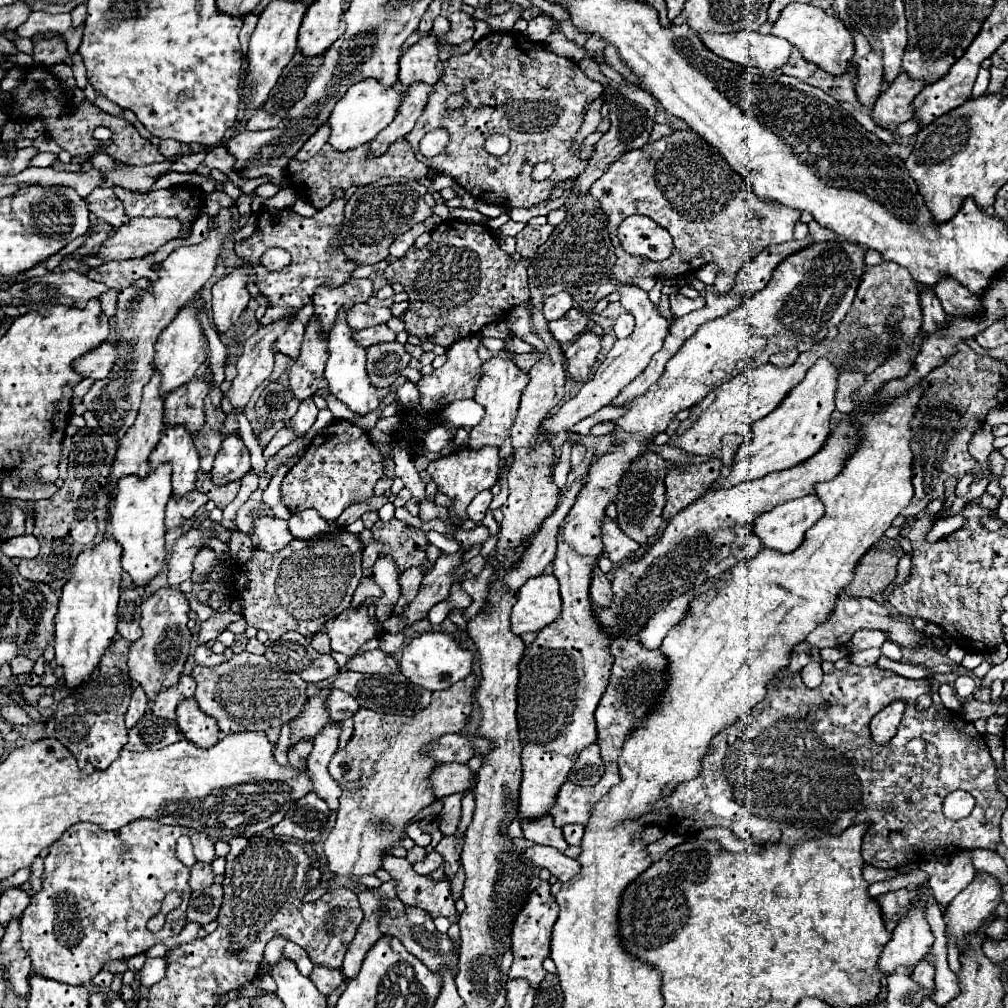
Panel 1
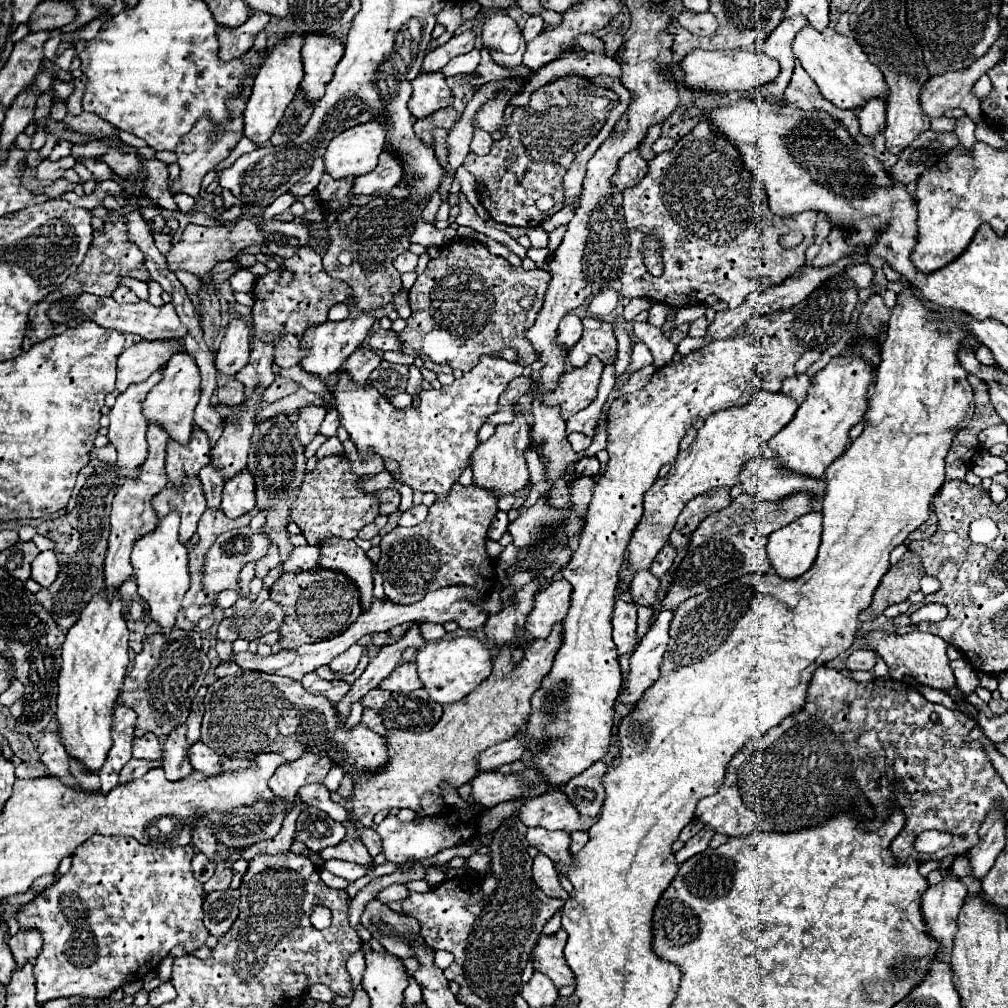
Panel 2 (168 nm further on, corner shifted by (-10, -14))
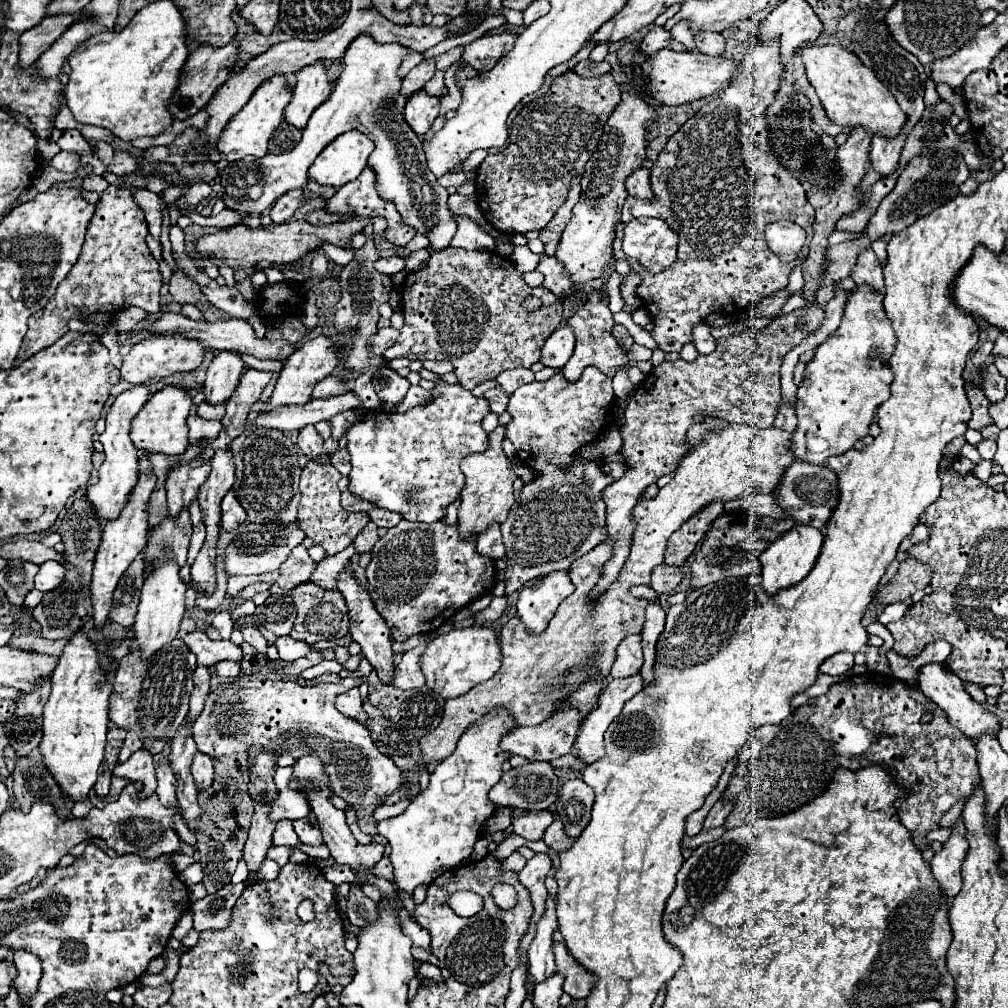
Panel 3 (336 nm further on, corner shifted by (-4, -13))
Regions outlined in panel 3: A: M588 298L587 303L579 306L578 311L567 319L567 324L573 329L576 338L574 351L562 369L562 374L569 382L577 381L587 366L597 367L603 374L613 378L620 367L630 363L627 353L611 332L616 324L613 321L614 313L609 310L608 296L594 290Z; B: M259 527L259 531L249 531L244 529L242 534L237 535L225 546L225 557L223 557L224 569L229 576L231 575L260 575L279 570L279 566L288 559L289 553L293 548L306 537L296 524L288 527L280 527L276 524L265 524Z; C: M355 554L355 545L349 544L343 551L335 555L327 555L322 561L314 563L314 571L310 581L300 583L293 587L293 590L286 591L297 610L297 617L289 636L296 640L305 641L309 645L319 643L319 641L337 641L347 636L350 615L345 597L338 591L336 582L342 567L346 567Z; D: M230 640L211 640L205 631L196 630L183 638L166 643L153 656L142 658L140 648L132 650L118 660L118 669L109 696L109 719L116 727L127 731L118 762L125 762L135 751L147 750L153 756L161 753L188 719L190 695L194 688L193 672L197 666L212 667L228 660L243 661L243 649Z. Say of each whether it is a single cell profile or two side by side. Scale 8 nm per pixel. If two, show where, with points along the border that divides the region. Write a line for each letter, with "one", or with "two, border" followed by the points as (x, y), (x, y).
A: one
B: one
C: two, border (310, 581), (312, 580), (323, 588), (337, 590)
D: two, border (182, 638), (185, 645), (196, 657), (198, 665)

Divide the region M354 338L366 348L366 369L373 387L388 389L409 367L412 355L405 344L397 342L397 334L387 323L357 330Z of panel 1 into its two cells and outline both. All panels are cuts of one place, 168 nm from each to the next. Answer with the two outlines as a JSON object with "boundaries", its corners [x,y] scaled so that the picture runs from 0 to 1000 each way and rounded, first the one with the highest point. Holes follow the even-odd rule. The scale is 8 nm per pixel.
{"boundaries":[[[[378,320],[354,327],[351,335],[364,346],[365,343],[378,341],[378,339],[390,339],[390,337],[393,337],[394,331],[386,325],[384,320]]],[[[390,337],[365,343],[363,346],[363,366],[368,382],[372,385],[385,386],[400,367],[406,364],[409,352],[403,342]]]]}

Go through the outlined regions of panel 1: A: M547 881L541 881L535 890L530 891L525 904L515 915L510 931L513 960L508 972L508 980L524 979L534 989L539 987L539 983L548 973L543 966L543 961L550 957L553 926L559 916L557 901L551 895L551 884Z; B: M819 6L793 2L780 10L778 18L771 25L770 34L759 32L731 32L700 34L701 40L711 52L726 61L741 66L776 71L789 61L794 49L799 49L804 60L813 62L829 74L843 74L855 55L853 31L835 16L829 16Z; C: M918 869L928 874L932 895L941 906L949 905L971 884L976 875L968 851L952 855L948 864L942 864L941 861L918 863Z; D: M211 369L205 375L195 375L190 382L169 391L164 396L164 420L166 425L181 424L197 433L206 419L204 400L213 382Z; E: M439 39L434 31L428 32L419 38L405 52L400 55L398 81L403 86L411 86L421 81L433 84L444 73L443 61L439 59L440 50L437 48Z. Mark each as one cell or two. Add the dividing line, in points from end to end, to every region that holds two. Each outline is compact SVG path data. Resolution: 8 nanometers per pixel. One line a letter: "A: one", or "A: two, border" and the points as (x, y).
A: one
B: two, border (769, 34), (786, 39), (794, 48)
C: one
D: one
E: one

